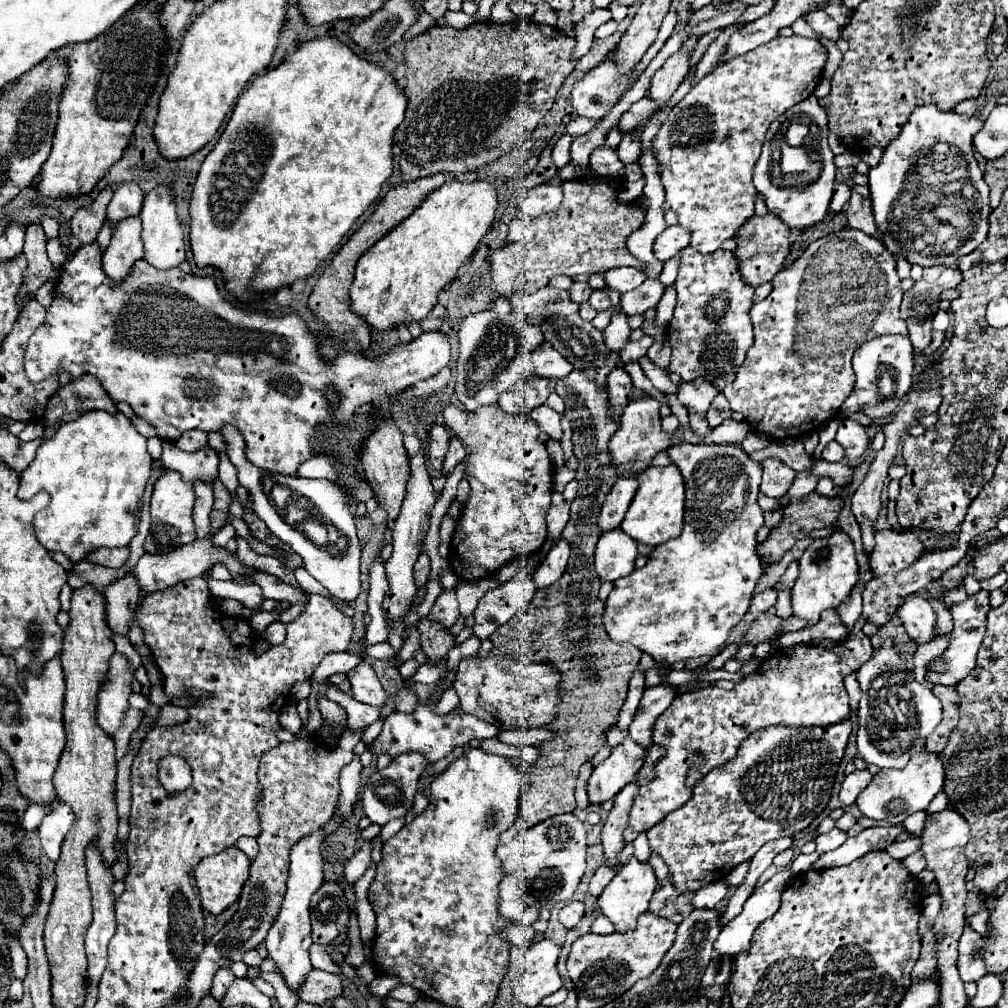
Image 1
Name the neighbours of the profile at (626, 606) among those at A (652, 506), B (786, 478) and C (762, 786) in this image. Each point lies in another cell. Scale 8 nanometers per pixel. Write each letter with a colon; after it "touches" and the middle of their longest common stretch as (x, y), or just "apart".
A: touches (684, 505)
B: touches (760, 477)
C: apart

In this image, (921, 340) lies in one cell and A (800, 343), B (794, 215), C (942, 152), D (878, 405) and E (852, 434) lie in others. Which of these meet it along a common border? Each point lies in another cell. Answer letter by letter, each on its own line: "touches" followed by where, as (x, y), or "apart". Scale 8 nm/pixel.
A: touches (901, 316)
B: apart
C: touches (940, 265)
D: touches (911, 345)
E: apart

